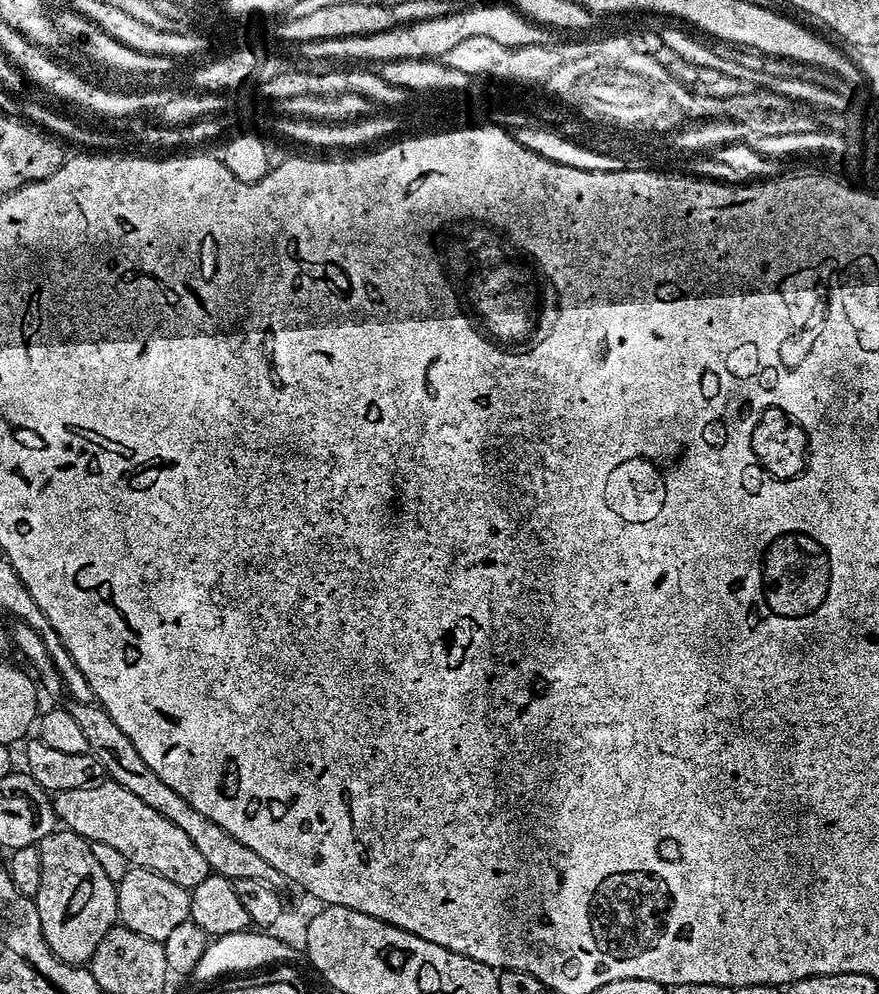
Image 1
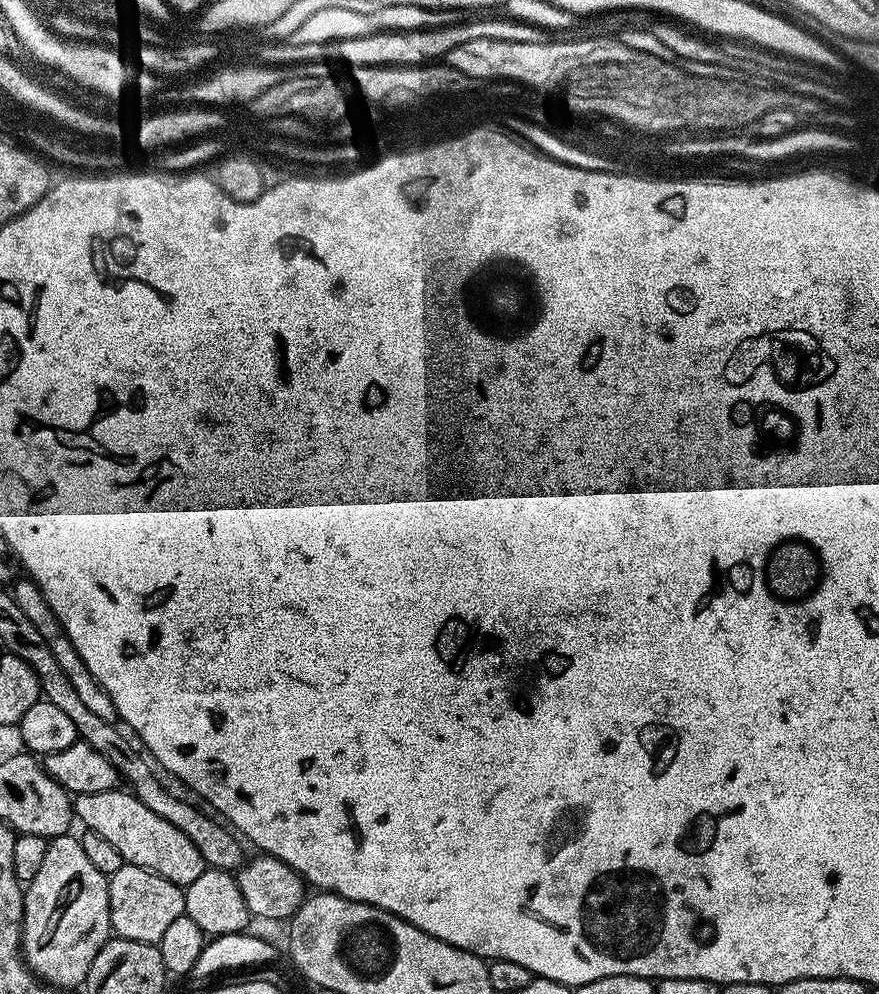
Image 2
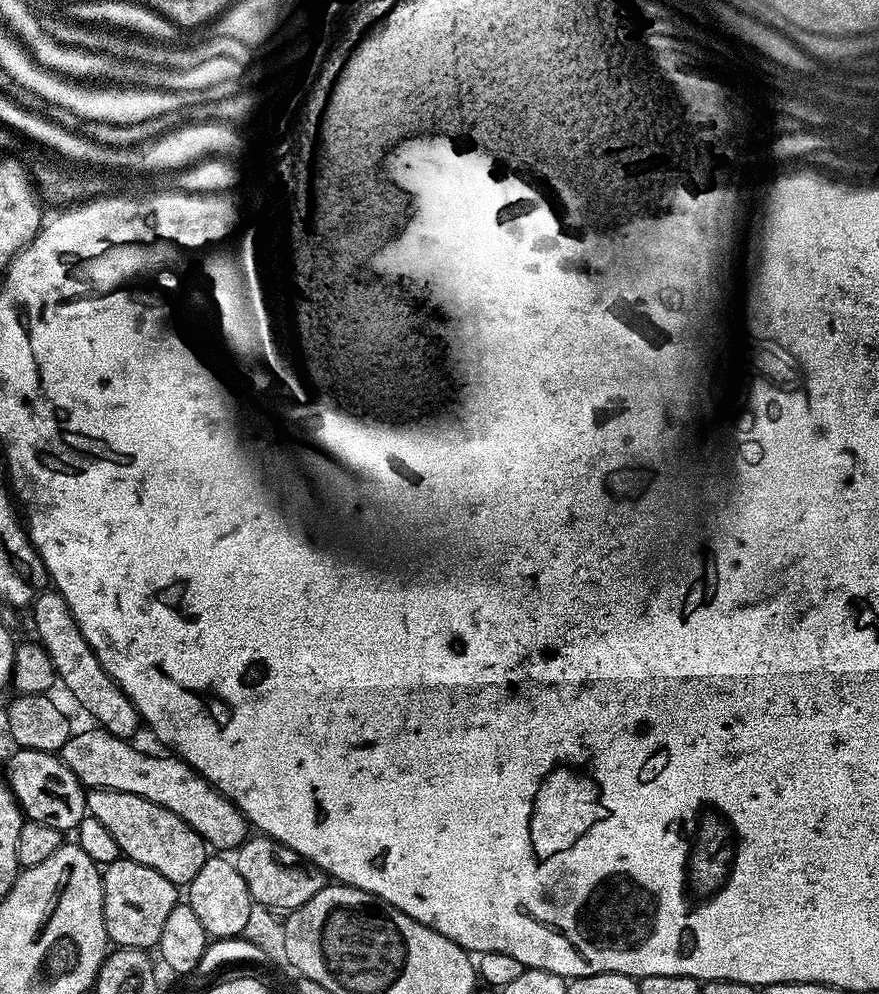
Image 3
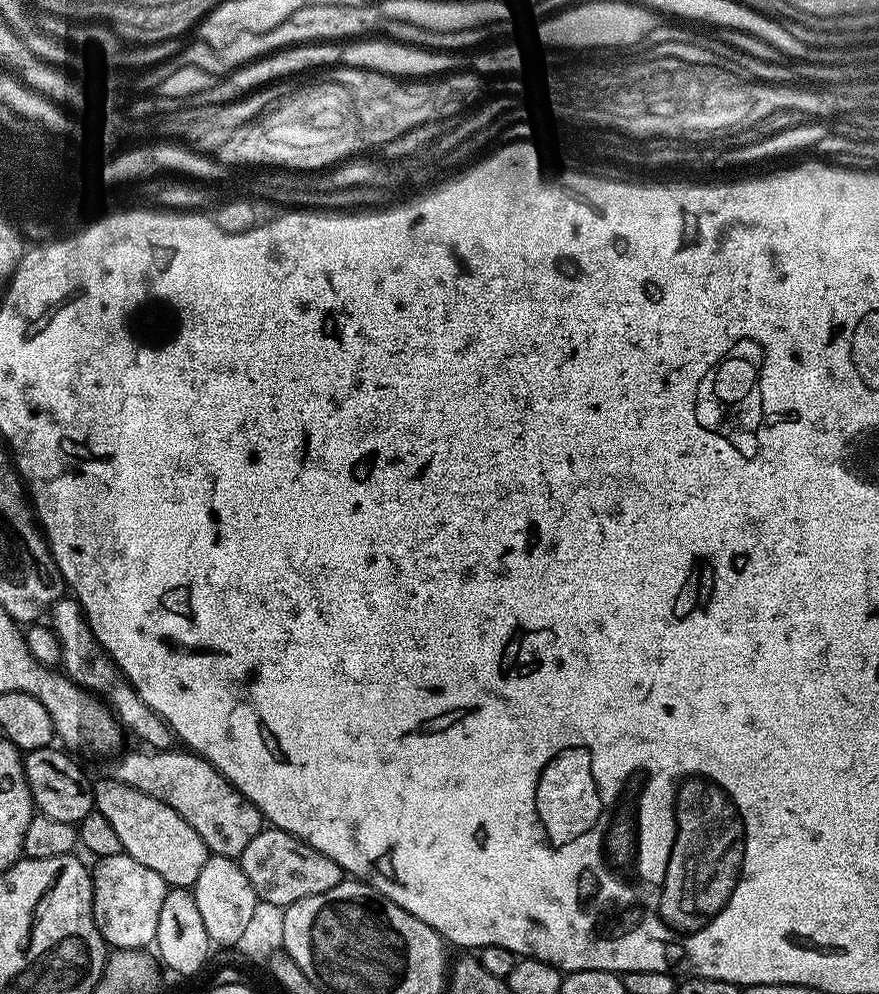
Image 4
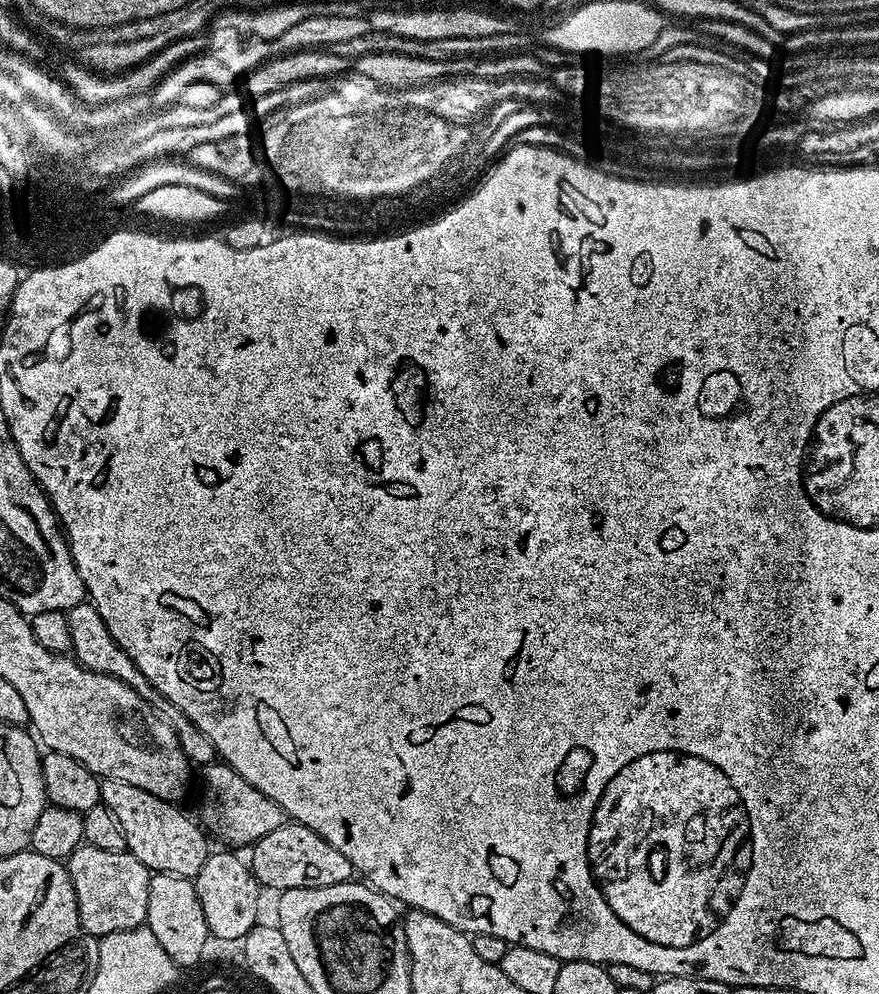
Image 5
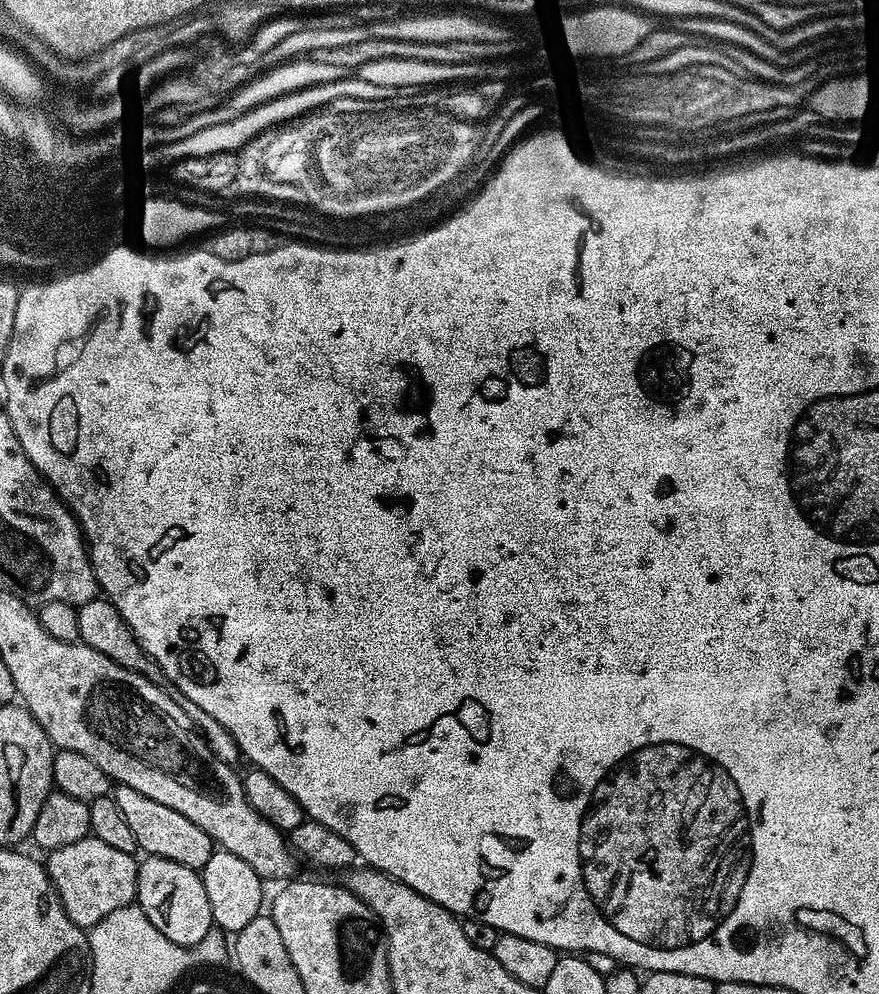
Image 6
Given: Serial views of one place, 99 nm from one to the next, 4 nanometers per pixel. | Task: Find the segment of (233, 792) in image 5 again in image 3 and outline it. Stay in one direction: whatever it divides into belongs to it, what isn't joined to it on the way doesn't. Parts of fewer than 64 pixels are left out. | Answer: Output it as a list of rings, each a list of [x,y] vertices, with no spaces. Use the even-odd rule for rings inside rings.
[[[91,726],[85,732],[73,731],[68,741],[60,747],[58,753],[60,760],[70,766],[70,770],[78,777],[85,789],[105,788],[106,790],[118,790],[126,794],[138,794],[138,798],[146,798],[182,818],[198,835],[202,837],[209,849],[219,850],[228,854],[240,847],[250,836],[250,825],[244,819],[243,814],[236,809],[236,803],[227,800],[221,792],[213,786],[206,778],[202,778],[191,768],[185,760],[181,760],[175,754],[164,754],[168,756],[151,756],[148,752],[139,752],[135,743],[120,740],[117,736],[111,736],[99,726]]]

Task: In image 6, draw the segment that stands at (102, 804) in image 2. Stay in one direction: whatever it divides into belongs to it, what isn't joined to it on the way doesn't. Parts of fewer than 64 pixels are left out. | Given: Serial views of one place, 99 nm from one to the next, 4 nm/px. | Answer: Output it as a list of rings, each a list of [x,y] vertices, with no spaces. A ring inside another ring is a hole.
[[[116,784],[111,789],[112,801],[122,810],[122,818],[134,833],[137,849],[141,853],[170,858],[170,862],[182,862],[182,866],[203,870],[206,862],[210,862],[214,845],[210,834],[202,830],[202,826],[194,826],[190,818],[178,814],[178,810],[170,810],[170,806],[162,806],[162,802],[154,802],[154,798],[146,798],[146,794],[138,794],[134,786]]]

